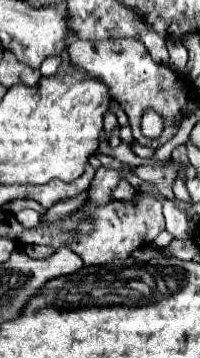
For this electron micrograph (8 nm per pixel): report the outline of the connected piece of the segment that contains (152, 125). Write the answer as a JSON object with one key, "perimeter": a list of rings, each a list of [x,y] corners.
{"perimeter":[[[146,111],[144,117],[142,117],[142,131],[146,137],[158,137],[164,129],[164,123],[162,123],[162,117],[156,115],[154,111]]]}

